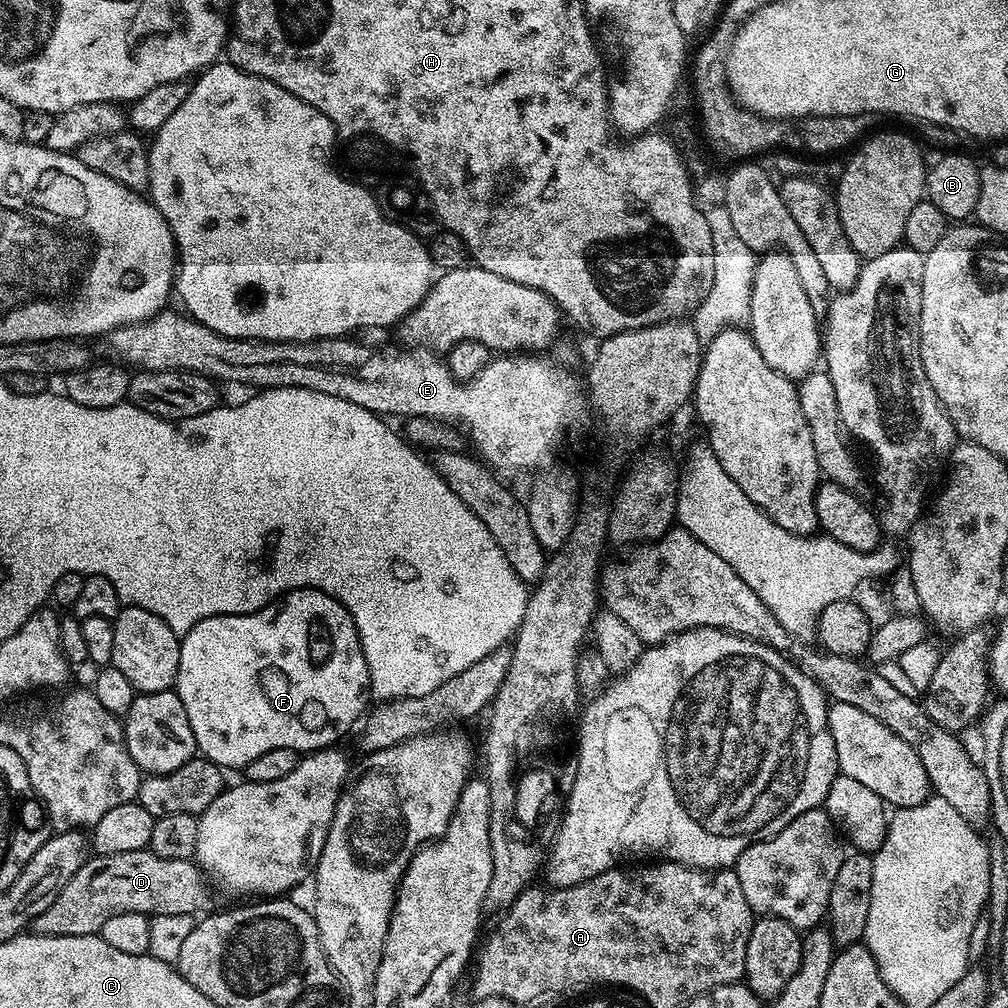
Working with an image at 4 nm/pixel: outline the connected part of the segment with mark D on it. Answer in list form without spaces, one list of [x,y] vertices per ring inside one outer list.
[[[139,848],[122,854],[89,855],[62,886],[62,890],[34,921],[41,936],[95,936],[106,918],[123,912],[143,912],[149,917],[166,914],[192,916],[208,904],[208,884],[199,864],[182,858],[166,858]]]

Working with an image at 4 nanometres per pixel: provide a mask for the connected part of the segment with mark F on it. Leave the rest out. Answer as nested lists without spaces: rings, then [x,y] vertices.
[[[293,588],[256,612],[241,616],[211,616],[198,621],[190,631],[183,633],[174,690],[178,698],[182,698],[182,706],[186,706],[186,718],[190,718],[190,730],[194,730],[197,753],[205,760],[214,761],[221,770],[243,770],[250,762],[254,762],[254,758],[266,754],[266,750],[289,748],[291,752],[307,754],[331,745],[335,741],[332,739],[339,732],[346,731],[352,723],[355,725],[358,717],[365,711],[366,703],[364,704],[360,695],[368,692],[368,667],[360,649],[360,639],[356,636],[356,629],[353,628],[344,605],[339,604],[332,596],[319,592],[317,588]]]

